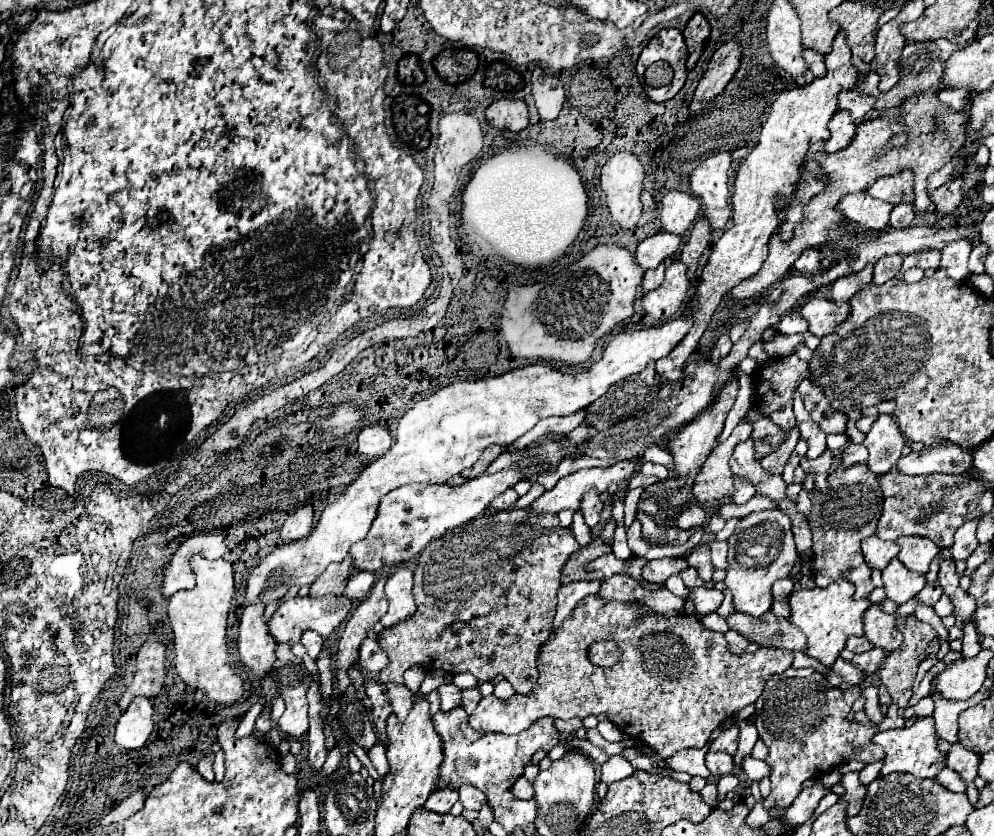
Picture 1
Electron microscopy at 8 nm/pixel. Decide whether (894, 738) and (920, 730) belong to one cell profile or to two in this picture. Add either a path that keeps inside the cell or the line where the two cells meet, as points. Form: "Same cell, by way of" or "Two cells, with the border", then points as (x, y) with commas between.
Same cell, by way of (907, 736)

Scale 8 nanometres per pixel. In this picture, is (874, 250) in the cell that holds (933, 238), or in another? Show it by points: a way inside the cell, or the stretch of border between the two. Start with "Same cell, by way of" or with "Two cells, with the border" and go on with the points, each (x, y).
Same cell, by way of (904, 242)

